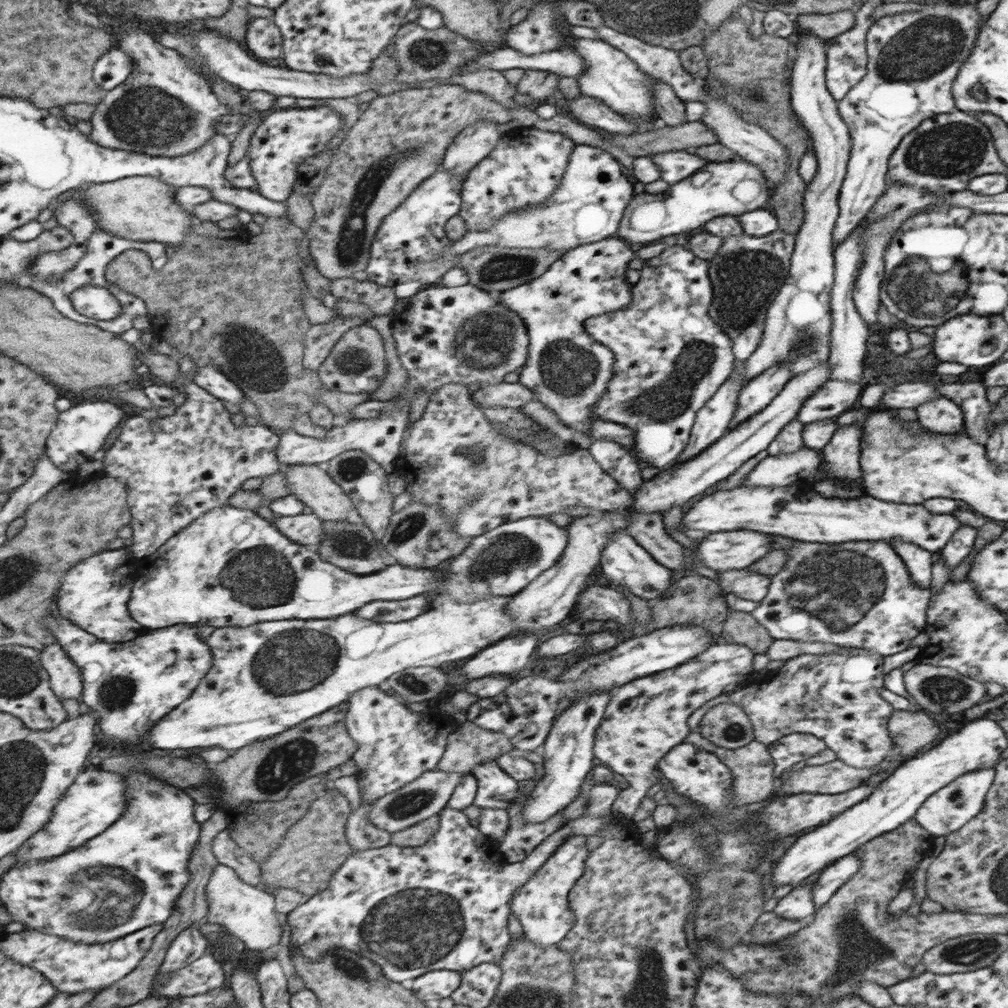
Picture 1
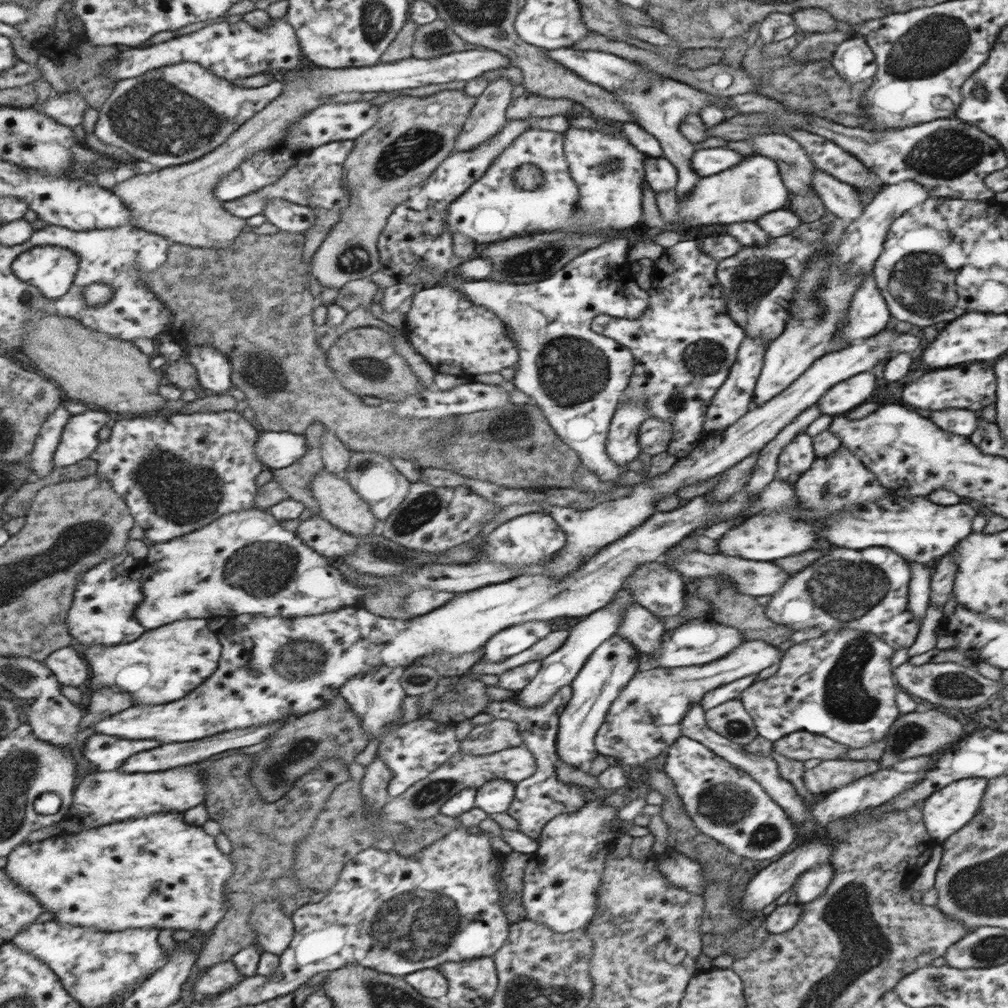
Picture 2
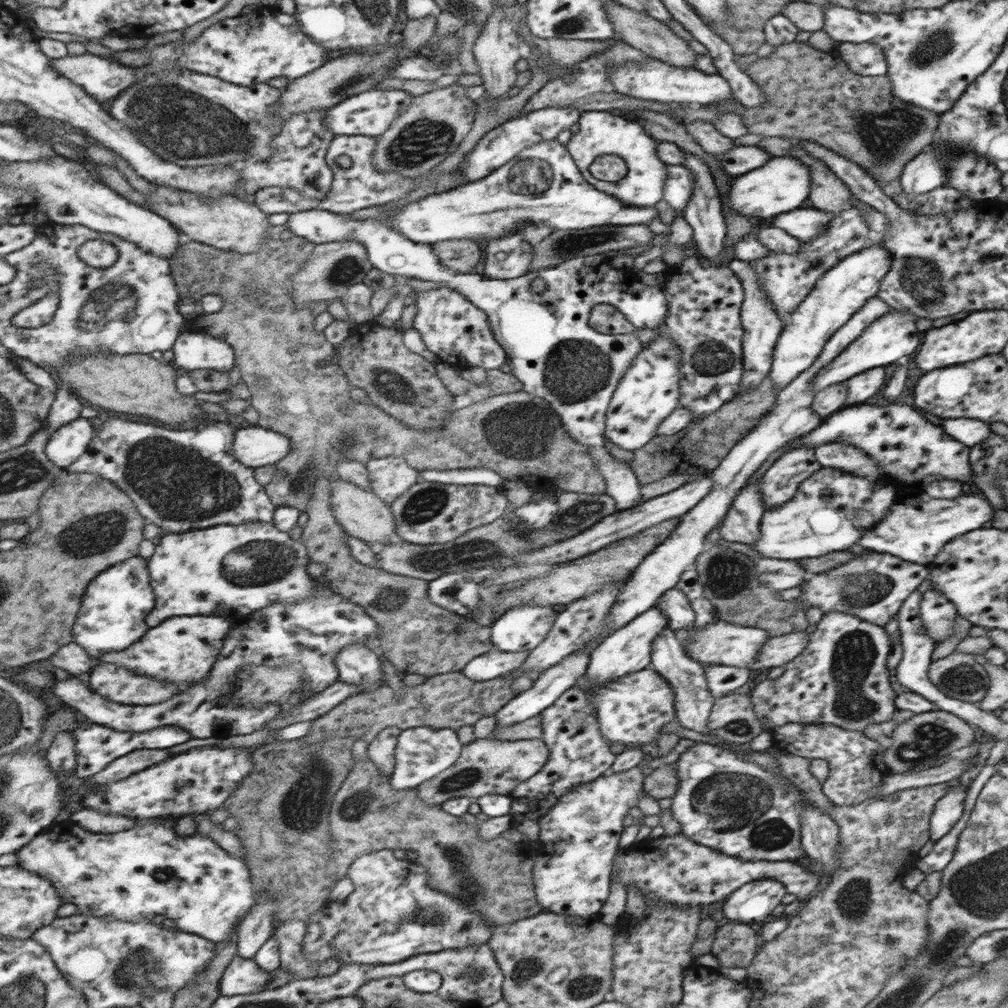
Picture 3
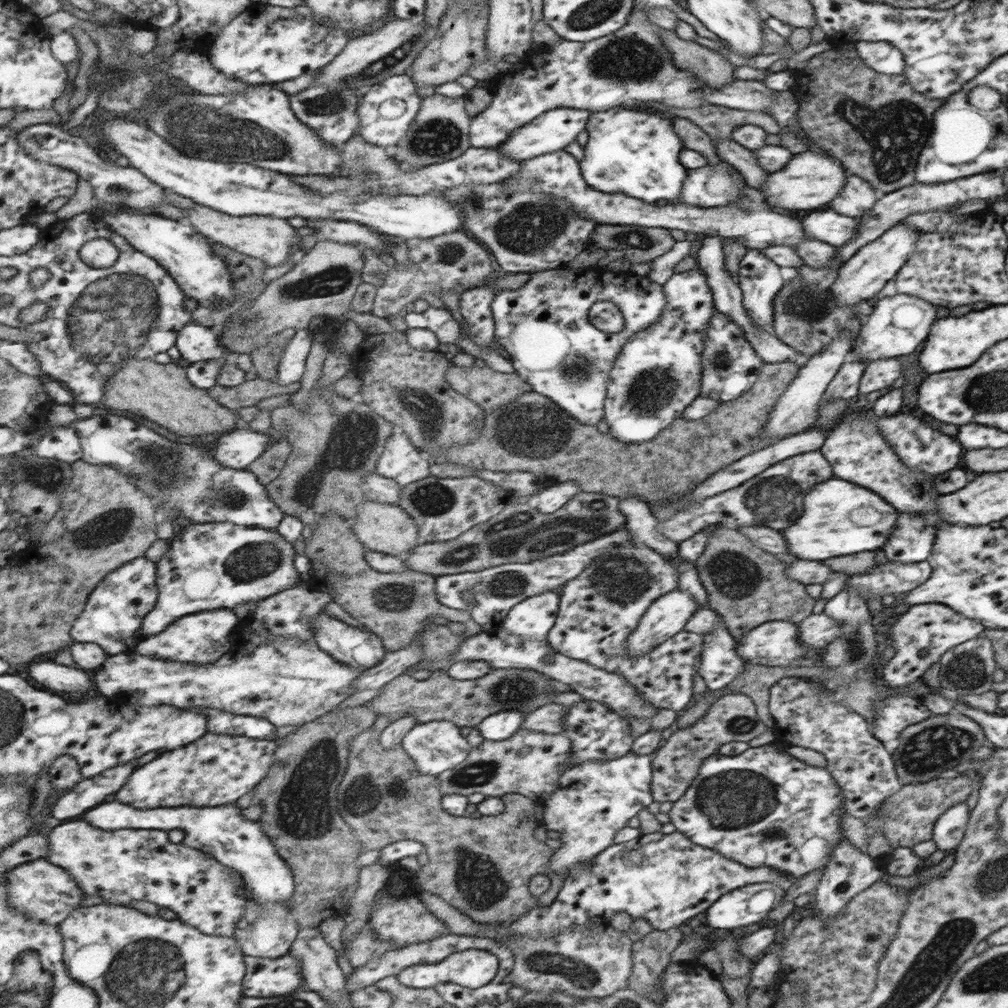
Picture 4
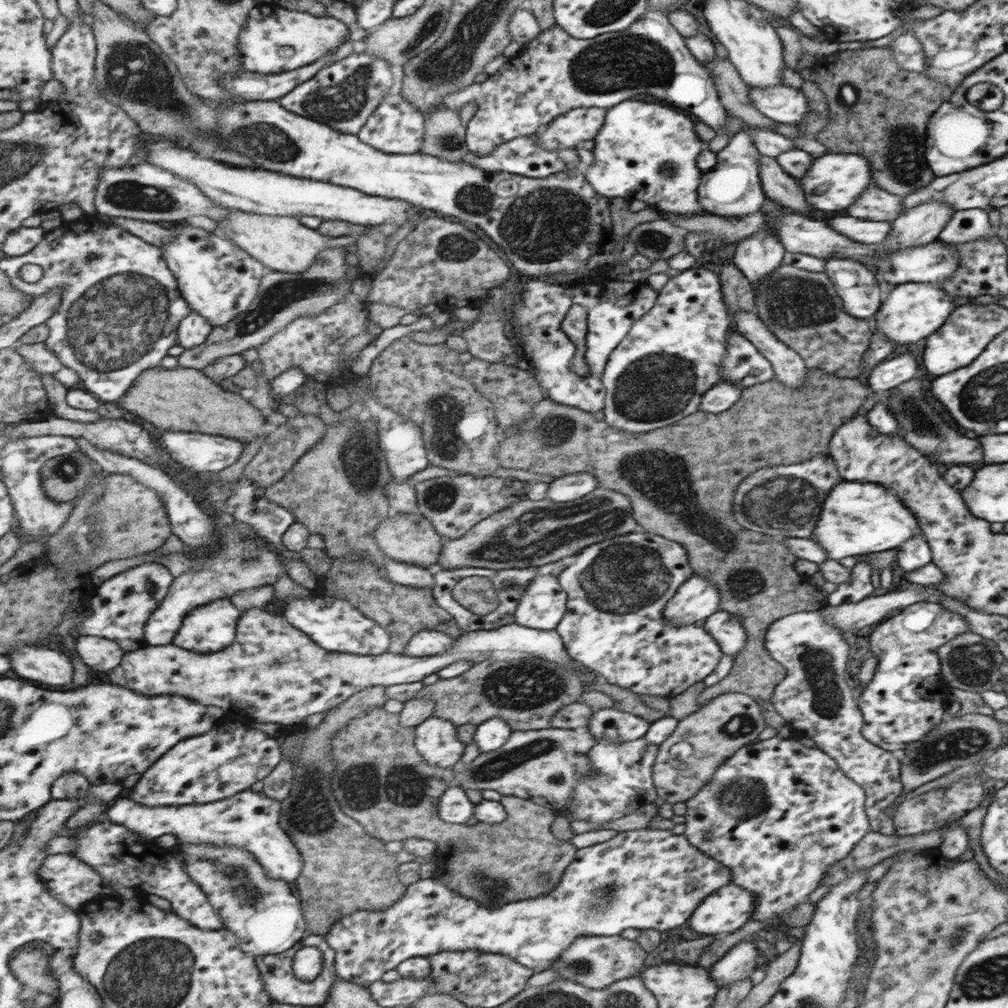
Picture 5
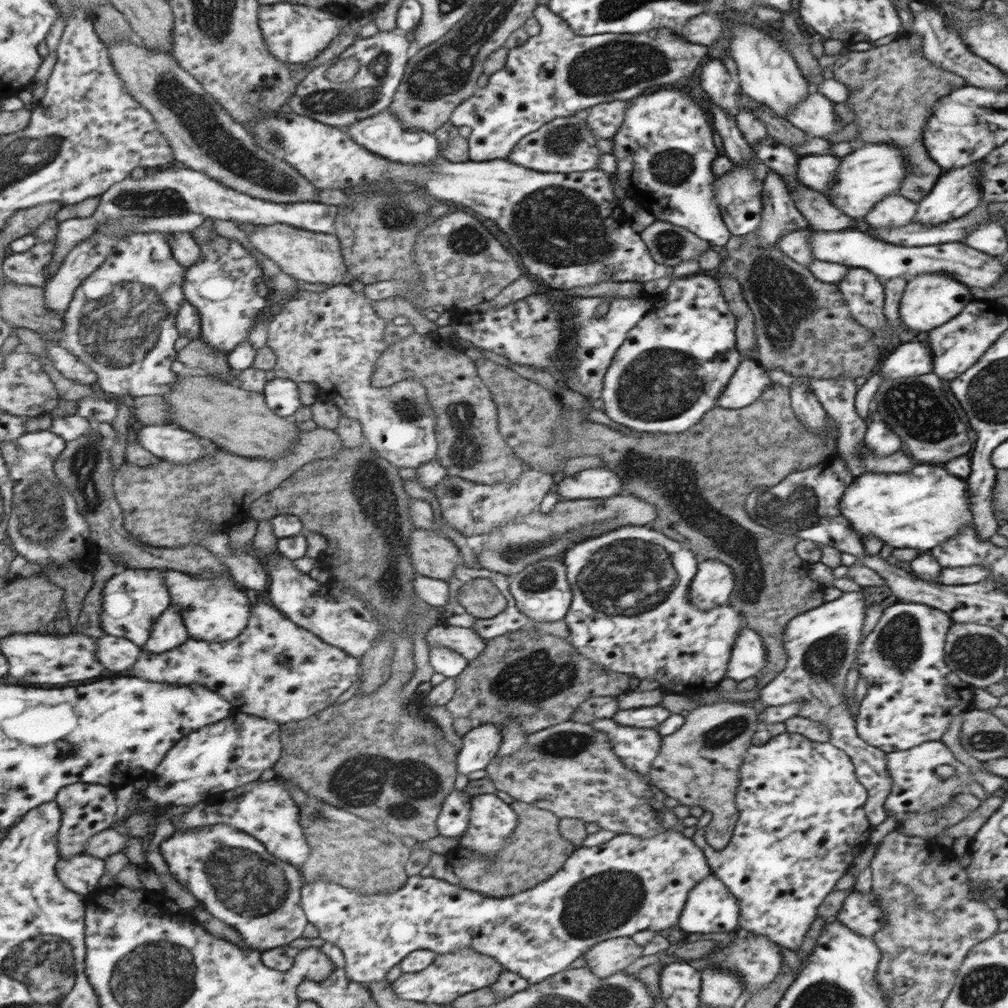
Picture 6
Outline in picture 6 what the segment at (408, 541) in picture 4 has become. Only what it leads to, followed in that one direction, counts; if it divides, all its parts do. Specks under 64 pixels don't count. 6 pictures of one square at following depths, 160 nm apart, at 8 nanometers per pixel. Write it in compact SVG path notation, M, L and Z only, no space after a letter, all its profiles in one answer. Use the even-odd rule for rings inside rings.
M414 528L406 548L411 555L411 564L414 564L414 570L418 575L446 582L449 578L453 578L458 570L459 565L455 563L457 548L445 536L433 534L431 530Z

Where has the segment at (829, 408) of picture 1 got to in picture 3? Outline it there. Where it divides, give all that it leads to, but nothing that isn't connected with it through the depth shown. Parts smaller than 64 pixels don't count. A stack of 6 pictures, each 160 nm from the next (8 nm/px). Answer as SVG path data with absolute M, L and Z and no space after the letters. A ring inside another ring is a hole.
M883 366L874 369L864 370L855 374L854 377L845 381L846 395L842 406L862 404L864 400L869 400L885 382L885 370Z

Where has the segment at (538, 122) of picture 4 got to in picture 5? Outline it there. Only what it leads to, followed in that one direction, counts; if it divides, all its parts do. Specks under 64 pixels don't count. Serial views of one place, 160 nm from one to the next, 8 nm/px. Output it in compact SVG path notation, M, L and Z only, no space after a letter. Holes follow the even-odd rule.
M605 108L571 109L535 132L536 144L545 151L578 147L582 141L597 136L605 114Z

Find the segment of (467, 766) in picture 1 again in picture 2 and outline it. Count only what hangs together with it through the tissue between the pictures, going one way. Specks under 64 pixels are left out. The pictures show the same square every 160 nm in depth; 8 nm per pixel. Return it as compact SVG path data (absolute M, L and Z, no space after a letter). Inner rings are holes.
M493 719L481 725L473 725L469 733L460 741L459 753L491 754L500 750L521 745L521 737L516 722Z

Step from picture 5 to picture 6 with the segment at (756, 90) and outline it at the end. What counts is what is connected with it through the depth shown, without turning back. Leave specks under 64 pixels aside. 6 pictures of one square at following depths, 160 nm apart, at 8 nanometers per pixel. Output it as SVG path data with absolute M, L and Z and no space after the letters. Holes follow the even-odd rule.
M814 91L806 101L795 105L784 119L809 137L833 138L843 128L835 125L833 103Z

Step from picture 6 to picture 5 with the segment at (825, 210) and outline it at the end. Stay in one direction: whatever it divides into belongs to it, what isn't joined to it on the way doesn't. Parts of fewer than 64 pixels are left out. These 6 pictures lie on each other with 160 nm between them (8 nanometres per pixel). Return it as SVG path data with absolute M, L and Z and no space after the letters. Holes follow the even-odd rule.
M762 156L759 180L766 198L787 207L791 212L815 218L816 221L827 218L829 214L822 210L811 208L804 199L800 186L796 179L789 176L773 157Z

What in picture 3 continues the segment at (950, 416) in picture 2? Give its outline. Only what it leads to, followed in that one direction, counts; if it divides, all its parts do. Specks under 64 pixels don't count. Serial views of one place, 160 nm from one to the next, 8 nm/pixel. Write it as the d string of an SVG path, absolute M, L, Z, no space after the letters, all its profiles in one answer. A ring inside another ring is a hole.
M969 417L941 419L940 425L951 438L958 439L968 447L989 440L987 436L993 431L988 423Z

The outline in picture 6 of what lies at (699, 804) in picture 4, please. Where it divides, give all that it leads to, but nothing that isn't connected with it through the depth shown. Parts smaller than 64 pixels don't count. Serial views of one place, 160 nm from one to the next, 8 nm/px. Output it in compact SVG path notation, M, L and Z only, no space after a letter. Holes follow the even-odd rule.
M783 731L762 745L750 745L738 773L739 784L734 792L738 820L735 821L728 843L715 850L706 842L705 828L711 818L707 811L698 817L691 839L703 850L712 874L717 875L727 890L738 899L741 907L738 931L766 935L771 942L795 952L815 918L817 904L843 876L847 868L843 864L851 864L855 856L851 852L867 840L870 821L861 806L865 806L868 792L858 782L849 755L833 743L815 742L805 735Z

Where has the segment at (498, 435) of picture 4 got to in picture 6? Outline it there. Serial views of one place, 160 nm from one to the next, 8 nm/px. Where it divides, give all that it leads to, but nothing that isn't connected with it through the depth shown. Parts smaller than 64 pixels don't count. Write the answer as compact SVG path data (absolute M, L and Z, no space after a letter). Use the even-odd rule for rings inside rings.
M773 383L766 386L759 398L750 405L736 409L715 406L699 420L695 428L688 428L681 434L637 432L630 437L605 424L592 423L590 420L582 422L577 410L566 410L554 430L553 449L560 461L577 456L599 456L605 469L621 477L622 494L632 495L655 507L655 518L643 526L677 540L694 552L698 559L722 560L731 566L736 584L727 603L738 607L745 615L746 628L759 630L759 634L763 634L763 642L767 642L767 666L763 665L755 673L755 678L761 678L763 674L785 668L787 654L783 651L783 644L781 646L777 642L777 638L781 638L781 630L785 631L787 622L798 614L823 604L822 596L826 590L821 590L821 584L807 578L811 564L799 561L794 552L799 540L773 533L753 522L746 511L747 499L753 498L758 486L777 486L787 474L819 466L820 462L831 458L832 453L836 452L837 437L837 426L833 420L828 435L824 437L806 430L791 406L790 390Z

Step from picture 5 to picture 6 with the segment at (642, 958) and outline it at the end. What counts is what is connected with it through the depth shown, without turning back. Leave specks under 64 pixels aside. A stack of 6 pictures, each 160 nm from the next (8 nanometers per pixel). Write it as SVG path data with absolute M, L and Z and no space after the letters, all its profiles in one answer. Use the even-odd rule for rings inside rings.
M617 937L595 943L582 952L585 967L599 978L611 977L611 974L627 968L633 960L641 956L642 946L633 942L631 937Z

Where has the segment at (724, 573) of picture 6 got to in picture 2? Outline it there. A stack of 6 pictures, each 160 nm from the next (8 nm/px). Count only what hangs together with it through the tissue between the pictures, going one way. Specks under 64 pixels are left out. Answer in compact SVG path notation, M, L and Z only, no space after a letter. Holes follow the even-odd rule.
M611 636L601 642L587 657L575 678L570 682L571 693L562 713L558 716L558 734L554 750L558 758L569 766L581 769L581 764L591 763L597 756L593 750L593 736L605 724L610 705L619 697L621 690L630 682L638 668L639 652L619 636Z

